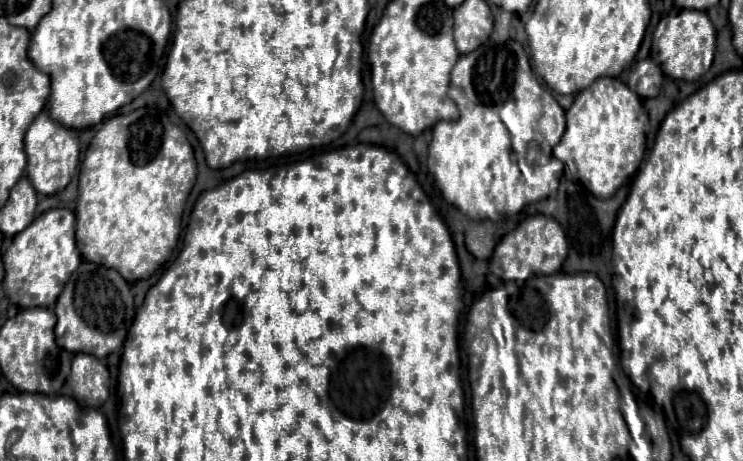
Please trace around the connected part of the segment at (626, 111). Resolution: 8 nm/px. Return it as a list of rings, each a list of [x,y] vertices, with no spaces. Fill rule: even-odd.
[[[598,78],[584,88],[566,112],[566,132],[554,156],[572,162],[576,178],[598,198],[610,198],[637,174],[646,151],[648,116],[641,98],[618,78]],[[570,148],[572,150],[570,150]],[[578,166],[578,168],[576,168]]]

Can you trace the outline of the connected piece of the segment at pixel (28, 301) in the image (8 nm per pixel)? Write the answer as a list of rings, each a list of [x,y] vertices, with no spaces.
[[[66,208],[42,212],[24,232],[20,232],[4,254],[4,292],[20,308],[54,308],[70,274],[80,266],[82,258],[74,240],[76,218]]]

